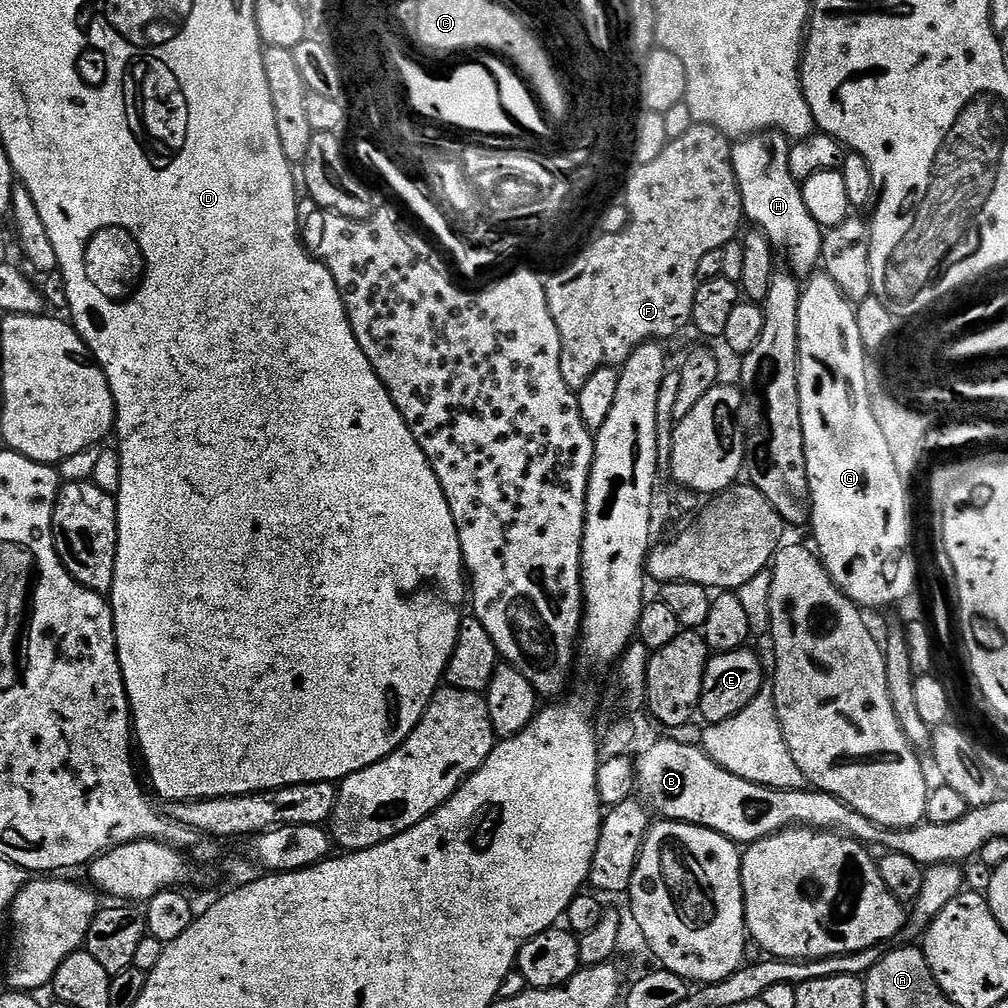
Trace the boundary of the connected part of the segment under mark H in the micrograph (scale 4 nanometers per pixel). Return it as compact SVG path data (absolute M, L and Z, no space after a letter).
M766 131L753 132L750 136L737 139L732 144L732 169L738 182L738 190L744 207L744 219L755 231L761 234L772 243L773 249L781 257L788 259L787 267L793 276L797 278L808 278L821 267L820 251L824 237L822 229L814 218L810 218L810 210L806 210L806 202L802 202L801 181L790 174L790 147L789 137L780 132Z

